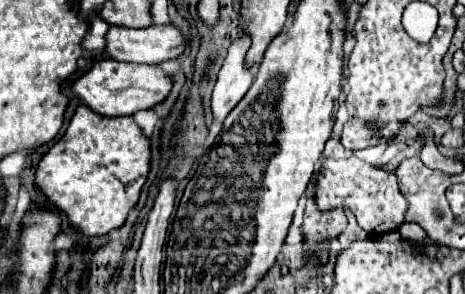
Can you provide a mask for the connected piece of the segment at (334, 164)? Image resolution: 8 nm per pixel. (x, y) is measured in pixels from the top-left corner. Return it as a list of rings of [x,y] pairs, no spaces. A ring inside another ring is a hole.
[[[358,157],[342,161],[322,159],[322,177],[316,187],[316,203],[320,205],[320,209],[332,209],[340,205],[344,209],[352,209],[358,225],[374,235],[396,231],[404,223],[404,215],[408,211],[408,201],[400,193],[396,173],[360,161]]]

